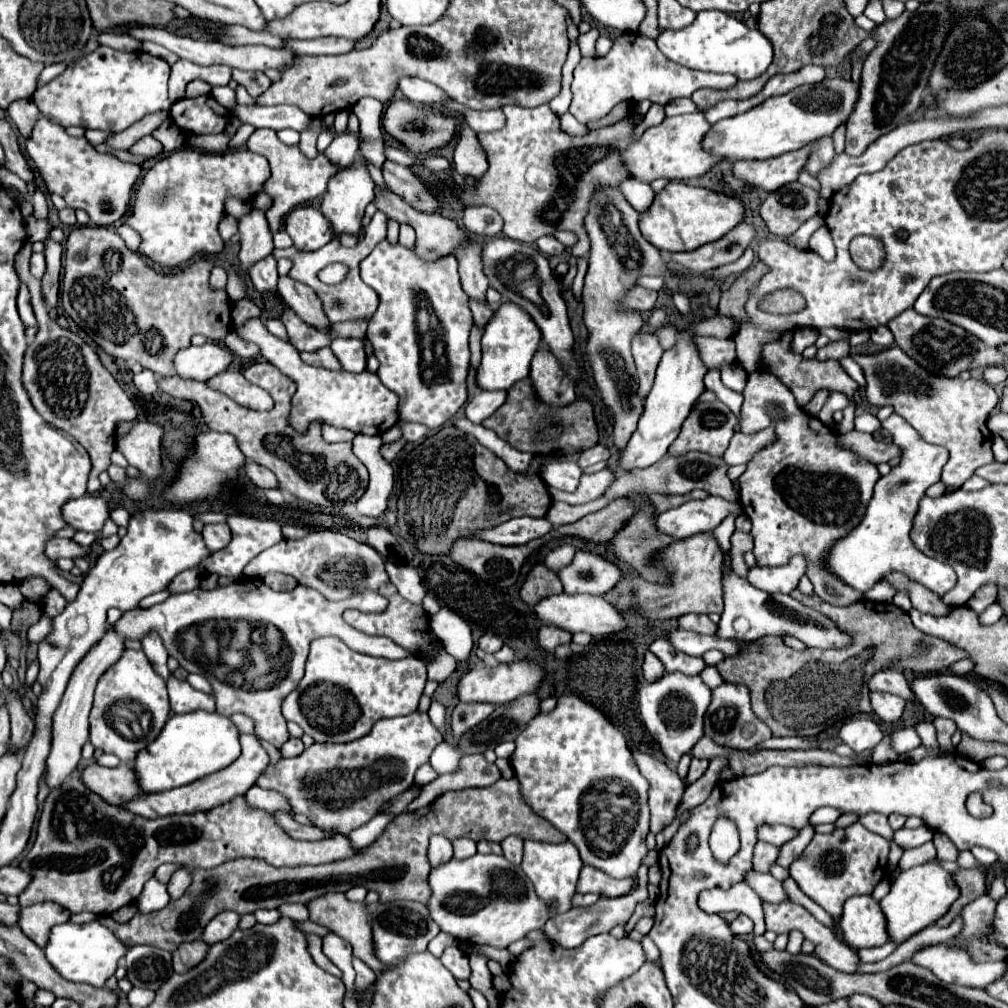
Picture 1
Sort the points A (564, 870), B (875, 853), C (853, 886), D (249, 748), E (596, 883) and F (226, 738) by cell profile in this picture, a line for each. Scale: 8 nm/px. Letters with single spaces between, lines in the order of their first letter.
A
B C
D
E
F

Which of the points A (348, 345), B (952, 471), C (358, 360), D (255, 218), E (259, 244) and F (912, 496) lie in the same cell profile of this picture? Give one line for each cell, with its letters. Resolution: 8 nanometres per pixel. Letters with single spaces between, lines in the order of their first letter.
A C
B
D E
F

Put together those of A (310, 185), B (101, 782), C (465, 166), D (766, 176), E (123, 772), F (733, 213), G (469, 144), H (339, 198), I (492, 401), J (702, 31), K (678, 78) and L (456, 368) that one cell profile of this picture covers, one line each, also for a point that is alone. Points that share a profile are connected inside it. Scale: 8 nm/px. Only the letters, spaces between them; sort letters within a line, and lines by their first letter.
A
B E
C G
D
F
H
I
J
K
L

